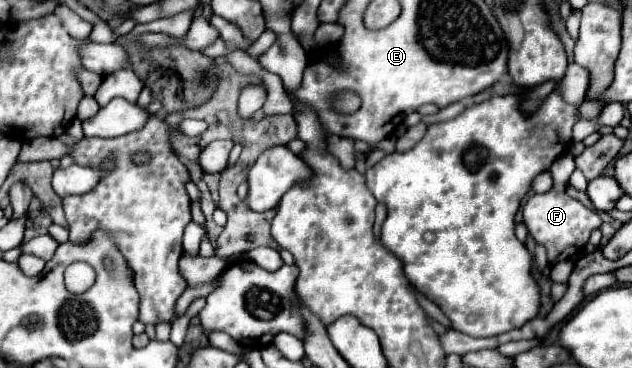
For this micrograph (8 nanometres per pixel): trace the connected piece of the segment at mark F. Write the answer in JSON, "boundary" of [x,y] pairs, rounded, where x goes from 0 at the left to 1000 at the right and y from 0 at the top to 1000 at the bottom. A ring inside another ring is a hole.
{"boundary":[[[896,413],[886,429],[880,429],[880,440],[870,457],[870,473],[877,484],[877,511],[864,527],[842,527],[832,543],[829,571],[826,571],[829,576],[829,609],[832,609],[835,630],[842,636],[842,647],[848,658],[864,668],[870,717],[880,717],[880,712],[889,712],[896,701],[911,696],[924,674],[924,663],[930,658],[934,630],[953,609],[949,587],[940,571],[921,560],[915,543],[902,538],[892,522],[892,505],[896,505],[905,467],[908,467],[908,424],[902,413]]]}

